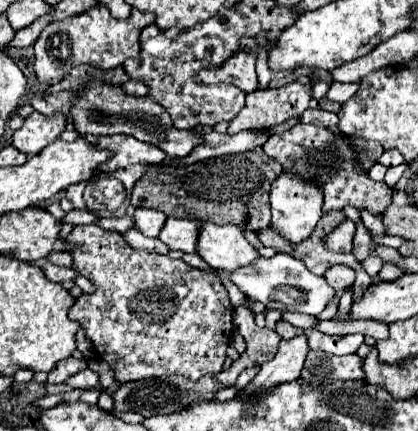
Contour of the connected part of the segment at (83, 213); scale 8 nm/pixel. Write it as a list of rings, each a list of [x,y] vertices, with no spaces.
[[[71,210],[63,216],[61,222],[67,222],[67,224],[73,224],[73,226],[79,226],[79,224],[95,224],[97,222],[97,216],[91,214],[89,210]]]

